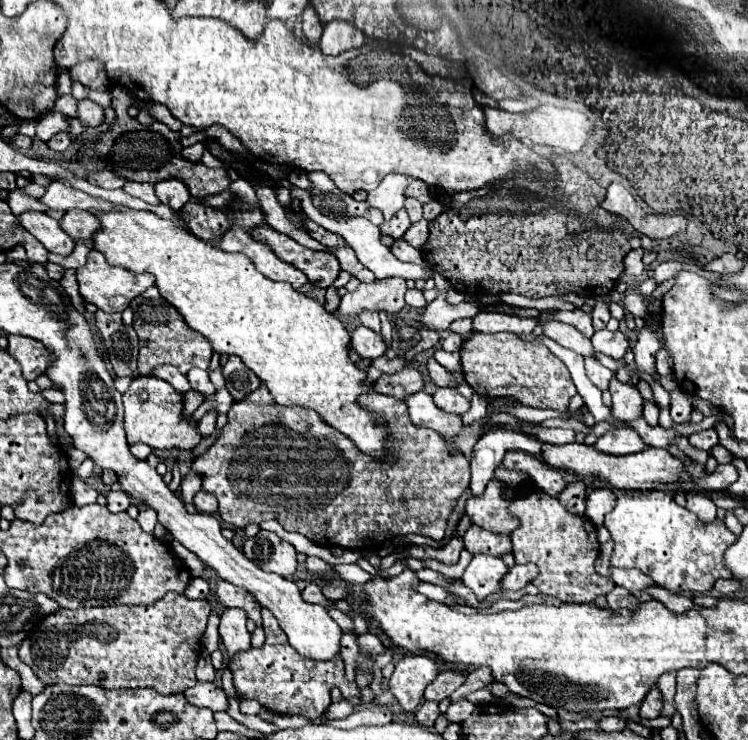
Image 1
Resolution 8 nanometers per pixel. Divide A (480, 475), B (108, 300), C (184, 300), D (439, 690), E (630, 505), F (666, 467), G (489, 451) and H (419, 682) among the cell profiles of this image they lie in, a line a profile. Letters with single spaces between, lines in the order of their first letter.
A G
B
C
D
E
F
H

